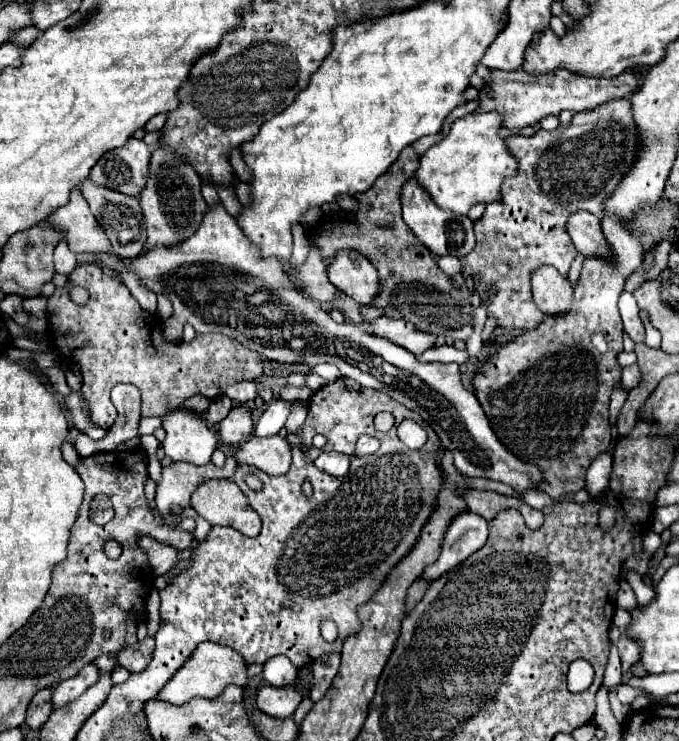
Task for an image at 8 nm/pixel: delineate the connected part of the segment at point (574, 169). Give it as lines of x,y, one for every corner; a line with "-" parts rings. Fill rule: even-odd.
611,100
601,104
597,110
577,112
573,122
567,128
557,130
539,130
531,138
511,136
507,138
507,146
513,156
519,160
519,172
515,178
505,180
505,196
493,204
487,204
487,210
481,220
475,222
475,248
461,258
463,276
479,276
477,292
485,296
485,292
495,286
495,294
489,296
487,316
497,320
497,328
503,330
531,330
543,322
543,314
537,312
537,306
531,298
531,274
549,264
555,266
563,276
567,276
571,262
577,256
577,250
567,234
567,218
577,210
587,210
603,220
605,200
613,194
625,174
631,170
631,164
637,158
639,136
637,126
633,124
631,100

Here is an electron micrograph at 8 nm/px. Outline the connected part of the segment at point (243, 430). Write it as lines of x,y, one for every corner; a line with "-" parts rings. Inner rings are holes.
235,406
225,420
219,422
219,438
223,444
245,442
253,434
253,416
245,406

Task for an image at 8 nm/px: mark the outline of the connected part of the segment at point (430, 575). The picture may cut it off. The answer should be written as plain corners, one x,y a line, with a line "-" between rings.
463,512
449,526
437,562
425,568
423,576
427,580
443,576
447,570
455,568
473,552
477,552
485,542
487,542
487,520
473,512

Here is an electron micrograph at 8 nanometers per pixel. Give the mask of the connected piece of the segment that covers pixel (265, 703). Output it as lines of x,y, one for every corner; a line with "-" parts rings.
299,682
277,688
277,686
263,686
257,692
257,706
263,714
271,718
289,718
293,716
295,708
303,700

